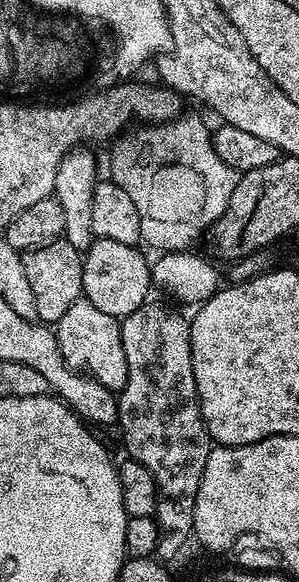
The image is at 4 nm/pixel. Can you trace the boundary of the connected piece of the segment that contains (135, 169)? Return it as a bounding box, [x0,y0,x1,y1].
[110,114,238,250]

